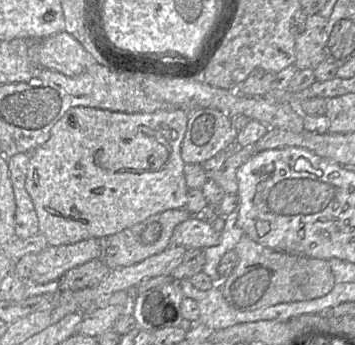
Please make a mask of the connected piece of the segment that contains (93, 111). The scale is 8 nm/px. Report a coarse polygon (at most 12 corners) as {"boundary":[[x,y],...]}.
{"boundary":[[73,107],[30,155],[49,246],[186,207],[186,109]]}

